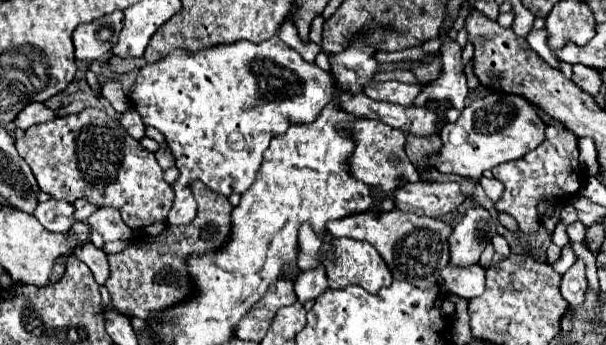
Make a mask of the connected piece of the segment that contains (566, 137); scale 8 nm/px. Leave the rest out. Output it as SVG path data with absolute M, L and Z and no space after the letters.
M547 124L545 140L541 142L539 148L535 148L533 152L525 154L519 160L495 166L493 168L493 176L499 182L503 182L503 186L505 186L503 196L493 204L495 210L513 216L523 234L533 234L539 228L539 224L541 224L541 216L539 216L537 206L543 200L553 200L553 202L569 200L583 186L585 172L583 172L583 168L579 164L577 136L569 128L561 132L555 126Z

